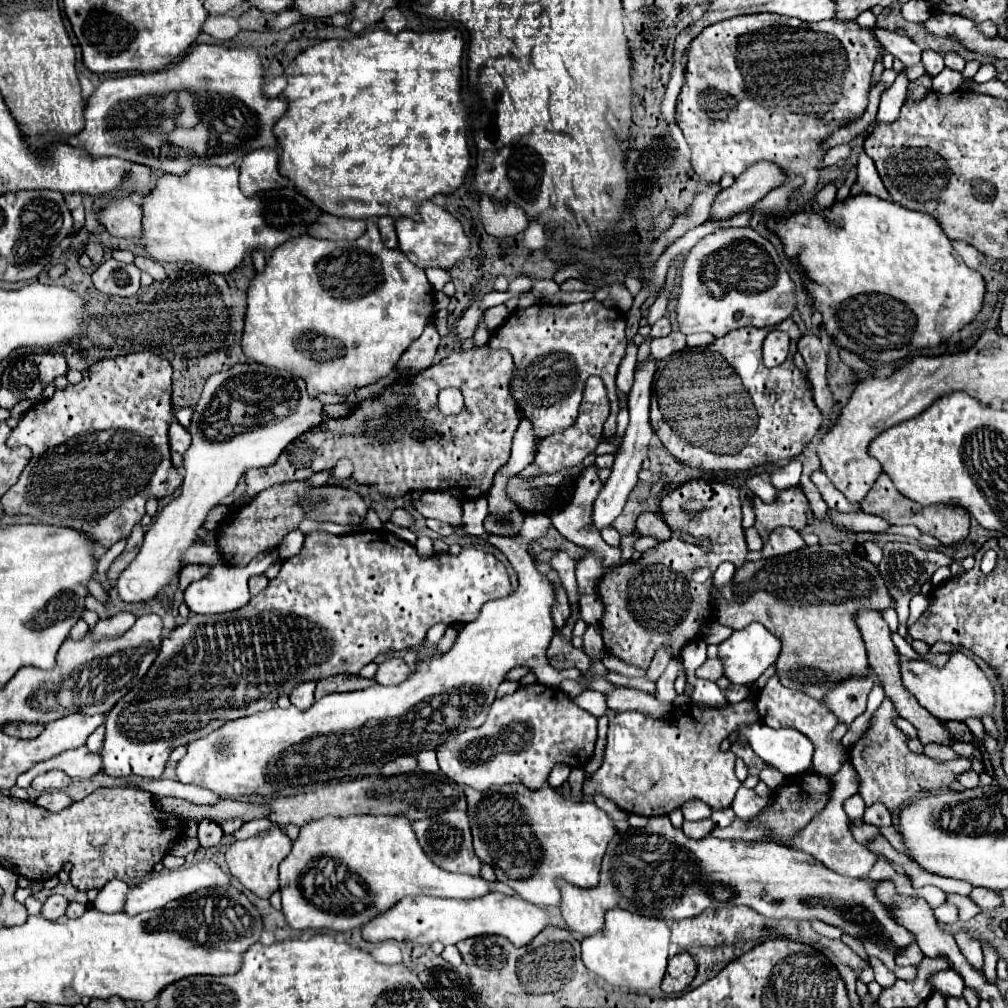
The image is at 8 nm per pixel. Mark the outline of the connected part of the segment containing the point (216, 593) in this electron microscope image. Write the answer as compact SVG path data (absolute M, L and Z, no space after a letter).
M276 550L264 552L260 556L256 556L246 568L234 568L234 566L226 566L226 564L218 564L214 566L208 576L204 576L198 582L192 582L186 592L184 592L184 600L188 604L188 608L196 614L224 614L224 612L232 612L242 608L248 600L250 600L250 592L248 592L248 578L252 574L264 574L272 564L276 564L280 560Z

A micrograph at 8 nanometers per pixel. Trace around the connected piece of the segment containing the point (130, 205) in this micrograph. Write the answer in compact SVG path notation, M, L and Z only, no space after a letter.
M130 198L110 202L100 210L100 224L116 238L140 238L142 230L142 208Z

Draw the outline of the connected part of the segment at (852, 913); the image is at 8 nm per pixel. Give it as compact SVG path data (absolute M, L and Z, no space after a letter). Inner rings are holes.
M656 816L650 818L646 828L630 828L610 840L596 888L580 890L560 882L560 908L570 930L590 936L604 928L608 908L680 922L696 918L704 910L748 906L766 918L822 920L836 926L844 934L856 936L870 958L878 958L886 968L894 970L894 958L916 936L896 922L894 906L880 902L876 886L870 878L836 874L814 856L776 842L718 840L712 836L692 840L674 828L668 816Z

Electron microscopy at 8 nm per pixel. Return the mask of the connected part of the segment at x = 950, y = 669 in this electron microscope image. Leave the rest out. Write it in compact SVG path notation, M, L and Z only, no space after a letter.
M960 650L950 652L950 660L942 668L930 666L924 660L910 660L900 656L900 670L904 686L916 696L920 706L924 706L938 720L966 722L968 718L982 720L982 716L994 714L996 698L992 682L988 680L984 670L978 668L978 664L974 664L974 660L970 660Z

